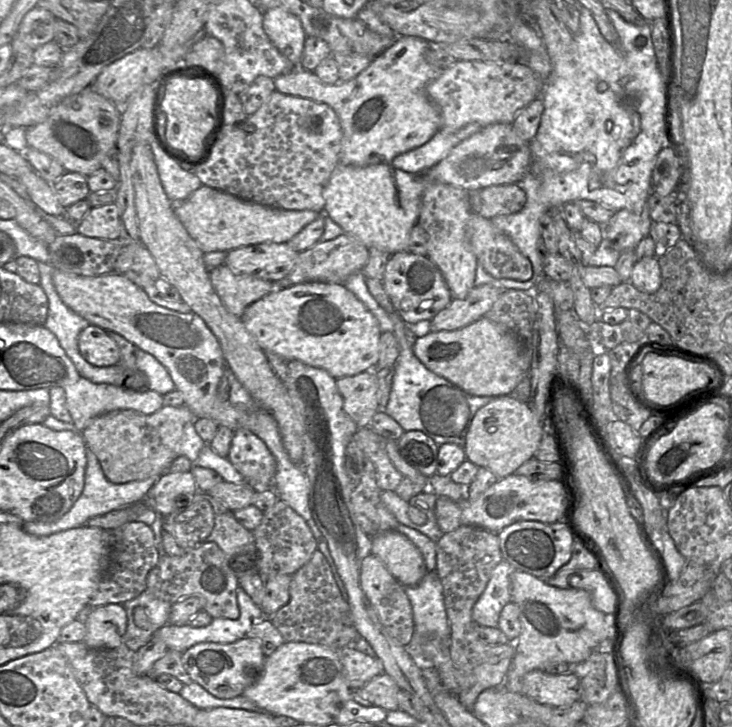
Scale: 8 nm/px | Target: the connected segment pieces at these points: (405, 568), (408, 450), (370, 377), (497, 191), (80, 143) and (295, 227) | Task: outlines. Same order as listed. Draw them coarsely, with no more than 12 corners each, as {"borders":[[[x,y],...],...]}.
{"borders":[[[397,530],[375,535],[371,554],[403,586],[428,572],[419,549]],[[421,431],[396,441],[403,459],[429,478],[439,446]],[[375,370],[336,379],[359,429],[380,410]],[[515,183],[471,196],[471,210],[492,219],[519,212],[526,193]],[[90,86],[25,128],[88,177],[116,146],[120,106]],[[202,185],[174,212],[204,253],[287,243],[319,217]]]}

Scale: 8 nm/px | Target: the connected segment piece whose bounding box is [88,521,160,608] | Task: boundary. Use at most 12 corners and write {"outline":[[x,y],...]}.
{"outline":[[151,526],[111,530],[108,566],[88,604],[145,590],[159,556]]}

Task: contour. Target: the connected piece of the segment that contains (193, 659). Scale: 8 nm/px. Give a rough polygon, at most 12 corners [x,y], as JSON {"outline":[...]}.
{"outline":[[261,642],[198,643],[182,653],[193,682],[217,698],[258,680]]}

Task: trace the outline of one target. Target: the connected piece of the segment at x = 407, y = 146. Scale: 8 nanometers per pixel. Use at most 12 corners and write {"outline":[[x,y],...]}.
{"outline":[[397,36],[347,82],[301,67],[279,92],[326,103],[341,164],[391,164],[442,128],[444,69]]}

